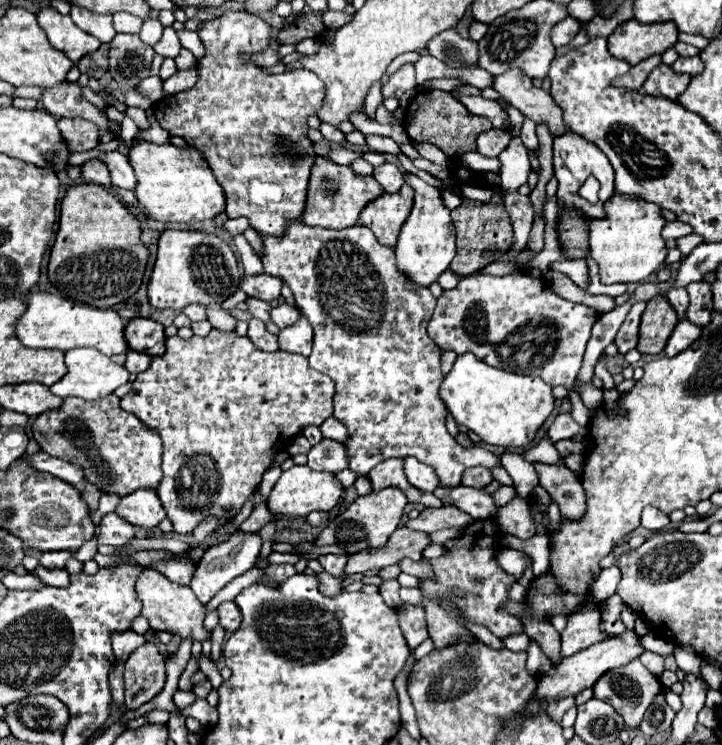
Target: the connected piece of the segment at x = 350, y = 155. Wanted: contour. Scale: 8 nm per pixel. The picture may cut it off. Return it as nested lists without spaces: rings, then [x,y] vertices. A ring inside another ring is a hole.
[[[334,147],[330,153],[328,153],[328,159],[336,165],[348,165],[352,159],[360,157],[362,151],[352,151],[348,147]]]

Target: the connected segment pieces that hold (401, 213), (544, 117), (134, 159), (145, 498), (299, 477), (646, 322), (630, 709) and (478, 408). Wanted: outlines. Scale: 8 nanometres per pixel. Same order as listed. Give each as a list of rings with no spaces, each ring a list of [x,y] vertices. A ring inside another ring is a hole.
[[[404,183],[398,193],[384,193],[368,203],[362,209],[358,223],[368,225],[382,245],[396,245],[400,227],[412,209],[412,197],[414,189]]]
[[[518,67],[494,77],[492,87],[500,93],[502,99],[506,99],[512,107],[516,107],[522,115],[530,117],[534,123],[548,123],[552,135],[564,133],[560,107],[554,103],[550,93],[534,87],[532,79],[528,79]]]
[[[136,141],[130,145],[128,161],[138,179],[134,193],[140,201],[140,205],[144,207],[148,219],[154,219],[160,223],[176,223],[176,225],[184,227],[184,225],[190,225],[196,221],[212,219],[216,213],[224,211],[224,191],[218,187],[218,181],[212,175],[212,171],[208,169],[200,151],[196,151],[192,147],[178,149],[174,145],[156,145],[156,143],[148,143],[148,141]]]
[[[138,489],[126,495],[116,507],[116,513],[128,523],[146,529],[154,529],[166,517],[166,511],[154,489]]]
[[[294,465],[288,471],[280,475],[276,481],[270,497],[268,497],[268,511],[272,515],[288,515],[288,517],[306,517],[312,511],[330,511],[340,495],[342,495],[342,485],[336,481],[332,473],[318,473],[312,471],[306,465]]]
[[[658,295],[648,301],[648,307],[642,315],[640,323],[640,341],[638,341],[638,351],[648,353],[648,355],[658,355],[664,351],[674,327],[678,323],[676,311],[668,303],[666,297]]]
[[[634,659],[632,663],[624,665],[624,667],[616,667],[612,671],[606,671],[596,685],[592,687],[594,697],[608,701],[612,707],[616,707],[616,711],[620,711],[620,715],[624,717],[626,727],[630,729],[638,729],[640,719],[644,715],[644,711],[650,707],[650,703],[656,699],[656,695],[662,691],[662,683],[658,681],[656,675],[652,675],[642,663],[640,659]]]
[[[472,353],[456,357],[440,385],[440,399],[458,425],[474,431],[484,443],[502,447],[528,445],[554,407],[552,387],[542,379],[488,367]]]

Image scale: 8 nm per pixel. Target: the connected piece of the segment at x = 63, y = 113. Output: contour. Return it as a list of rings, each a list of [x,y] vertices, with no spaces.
[[[60,83],[56,87],[50,87],[42,95],[44,109],[54,117],[82,117],[86,121],[96,123],[100,129],[106,129],[110,133],[116,133],[114,123],[90,101],[86,101],[76,85]]]

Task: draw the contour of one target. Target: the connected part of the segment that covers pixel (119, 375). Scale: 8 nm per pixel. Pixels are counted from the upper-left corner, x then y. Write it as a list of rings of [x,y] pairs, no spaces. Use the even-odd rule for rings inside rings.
[[[78,347],[72,351],[66,351],[66,367],[68,373],[50,387],[50,391],[58,397],[82,397],[82,399],[102,399],[110,393],[114,393],[114,389],[118,389],[120,385],[124,385],[128,381],[128,371],[124,365],[116,365],[110,357],[102,355],[96,349],[90,347]]]

